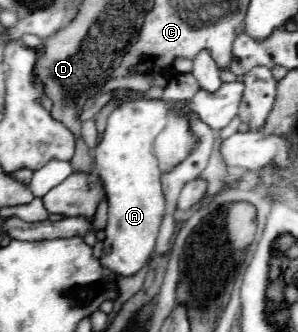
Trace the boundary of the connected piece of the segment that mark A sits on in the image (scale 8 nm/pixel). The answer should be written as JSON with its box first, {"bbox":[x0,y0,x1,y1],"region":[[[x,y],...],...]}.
{"bbox":[94,82,242,276],"region":[[[242,82],[222,84],[216,92],[198,90],[192,100],[130,100],[120,104],[106,122],[102,140],[94,146],[94,164],[108,196],[108,224],[100,262],[118,276],[136,274],[154,254],[158,228],[166,200],[160,178],[196,148],[198,138],[190,128],[190,116],[198,116],[214,130],[222,130],[236,114],[242,100]]]}

